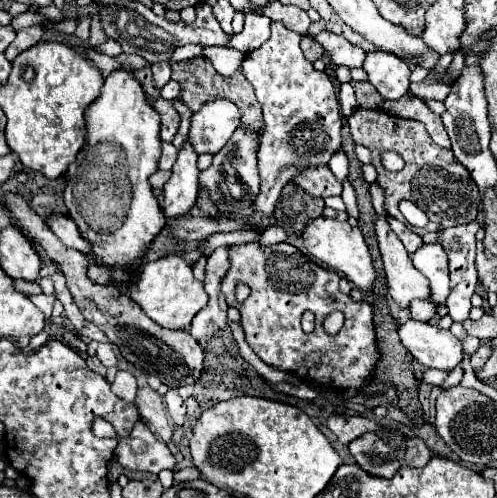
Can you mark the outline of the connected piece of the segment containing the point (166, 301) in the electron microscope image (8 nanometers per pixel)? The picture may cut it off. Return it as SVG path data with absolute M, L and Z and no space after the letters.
M168 255L158 261L144 263L136 279L130 283L130 299L142 307L142 311L166 329L186 329L194 315L206 307L208 293L202 283L194 277L192 265L178 255Z

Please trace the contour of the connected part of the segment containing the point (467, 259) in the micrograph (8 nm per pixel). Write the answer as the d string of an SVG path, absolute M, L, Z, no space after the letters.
M476 221L460 227L450 227L438 233L438 241L446 255L448 255L448 269L450 269L450 297L448 297L448 311L454 321L468 319L472 309L470 297L478 283L478 273L474 267L474 253L476 253L476 231L480 225Z

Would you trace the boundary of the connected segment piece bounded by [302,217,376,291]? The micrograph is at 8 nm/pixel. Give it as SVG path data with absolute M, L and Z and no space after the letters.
M316 217L316 219L312 219L312 221L306 223L306 227L302 231L302 239L304 239L306 251L312 257L316 257L318 261L322 261L330 269L342 273L360 291L372 291L374 289L376 271L372 267L372 257L370 257L368 245L366 245L366 241L364 241L364 237L362 237L362 233L360 233L358 227L354 229L348 223L340 223L336 219Z

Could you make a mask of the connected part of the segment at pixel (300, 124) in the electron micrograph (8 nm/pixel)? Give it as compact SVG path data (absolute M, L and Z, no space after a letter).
M272 23L270 39L248 53L242 63L244 77L252 83L256 99L262 107L266 131L260 139L258 169L260 169L260 193L254 199L252 231L262 233L284 185L304 165L326 165L334 151L340 149L340 105L334 95L334 85L326 73L314 69L300 49L302 35L286 29L282 23Z

